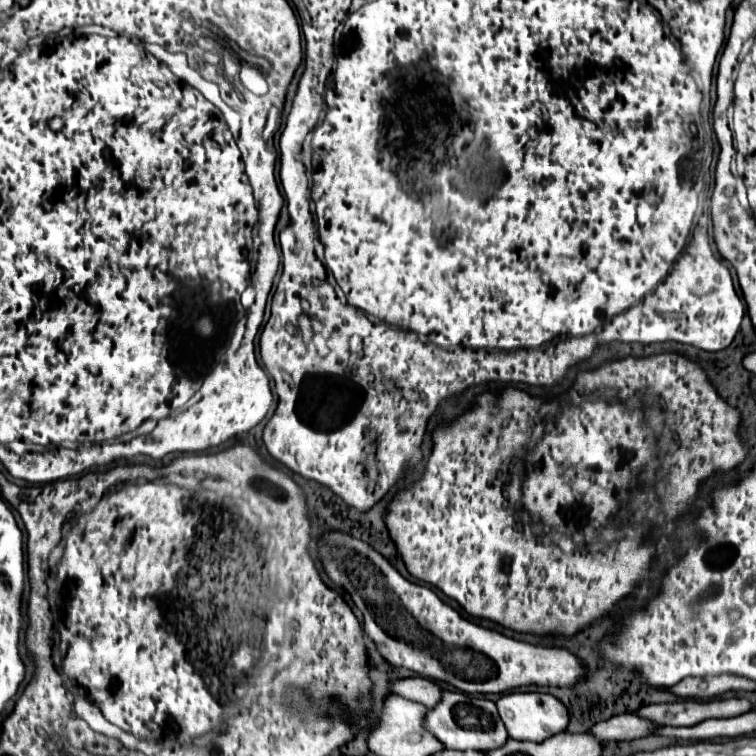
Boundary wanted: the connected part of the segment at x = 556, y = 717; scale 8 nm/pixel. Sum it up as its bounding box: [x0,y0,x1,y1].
[498,692,568,742]

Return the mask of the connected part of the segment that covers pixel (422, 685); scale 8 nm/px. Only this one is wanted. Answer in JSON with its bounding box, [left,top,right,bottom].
[392,676,442,708]

